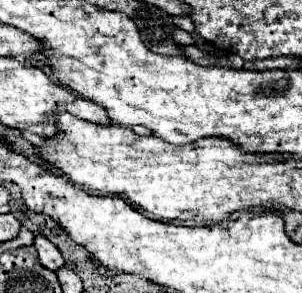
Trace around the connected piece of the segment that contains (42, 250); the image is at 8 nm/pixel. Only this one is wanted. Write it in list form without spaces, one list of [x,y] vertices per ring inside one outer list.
[[[36,235],[34,239],[34,247],[38,249],[38,259],[44,267],[48,267],[50,271],[58,271],[60,267],[64,267],[64,257],[58,251],[58,247],[54,243],[50,243],[44,235]]]

